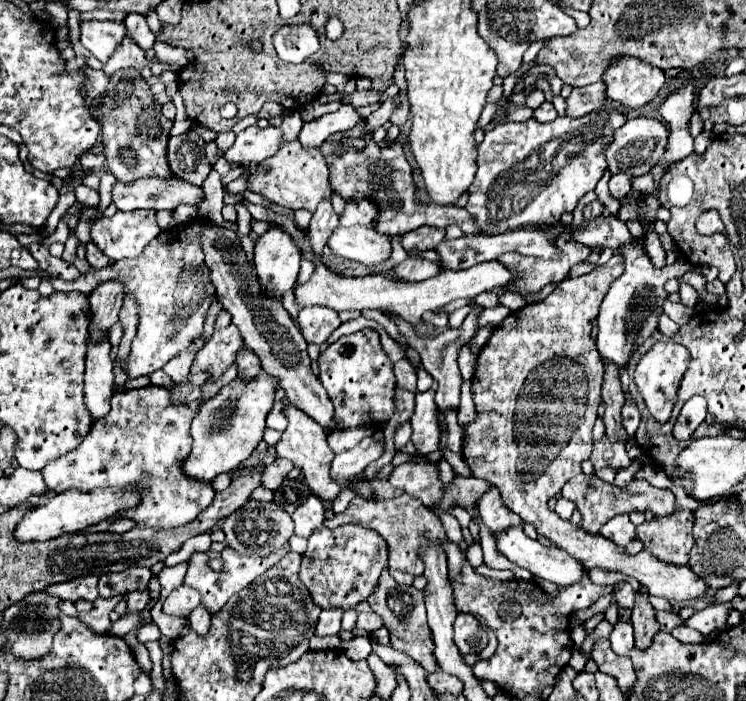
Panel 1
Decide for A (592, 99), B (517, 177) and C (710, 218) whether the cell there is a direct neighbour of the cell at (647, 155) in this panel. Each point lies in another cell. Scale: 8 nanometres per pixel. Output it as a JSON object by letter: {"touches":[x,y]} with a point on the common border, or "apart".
{"A":"apart","B":{"touches":[610,142]},"C":"apart"}

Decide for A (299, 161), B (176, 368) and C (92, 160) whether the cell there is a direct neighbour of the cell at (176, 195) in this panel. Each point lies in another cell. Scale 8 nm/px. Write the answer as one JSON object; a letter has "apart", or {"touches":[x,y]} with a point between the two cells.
{"A":"apart","B":"apart","C":"apart"}

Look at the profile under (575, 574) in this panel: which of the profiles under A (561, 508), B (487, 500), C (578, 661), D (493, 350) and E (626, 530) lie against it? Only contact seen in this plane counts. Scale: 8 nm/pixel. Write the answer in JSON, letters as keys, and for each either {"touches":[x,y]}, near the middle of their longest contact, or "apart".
{"A":"apart","B":{"touches":[507,528]},"C":"apart","D":{"touches":[570,555]},"E":"apart"}

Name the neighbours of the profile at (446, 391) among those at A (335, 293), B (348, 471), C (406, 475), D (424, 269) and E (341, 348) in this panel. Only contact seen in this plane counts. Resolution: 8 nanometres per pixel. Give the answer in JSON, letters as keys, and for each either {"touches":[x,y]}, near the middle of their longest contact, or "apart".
{"A":{"touches":[403,318]},"B":"apart","C":"apart","D":"apart","E":"apart"}

